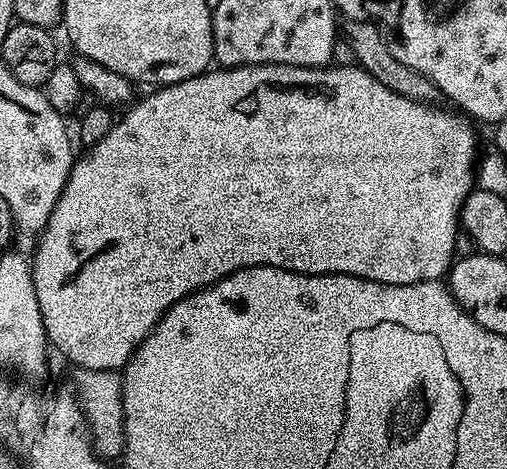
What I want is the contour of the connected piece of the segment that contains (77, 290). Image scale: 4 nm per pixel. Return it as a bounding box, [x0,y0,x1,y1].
[32,64,478,370]

